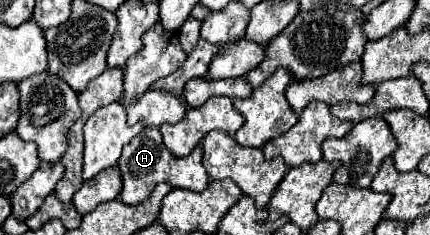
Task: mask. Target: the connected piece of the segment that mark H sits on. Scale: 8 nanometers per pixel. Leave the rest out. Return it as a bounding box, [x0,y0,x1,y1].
[119,128,209,204]

